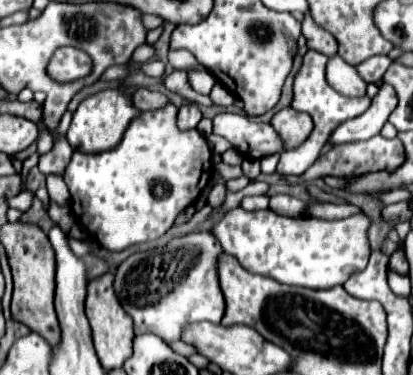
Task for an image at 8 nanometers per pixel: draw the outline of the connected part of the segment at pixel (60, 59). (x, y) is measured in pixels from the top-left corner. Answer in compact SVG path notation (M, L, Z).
M71 46L57 50L49 62L49 74L59 82L71 82L81 76L87 76L89 70L91 70L89 56Z

